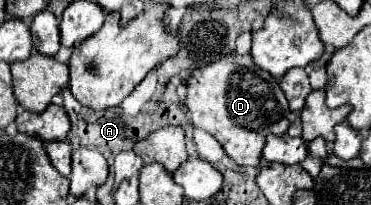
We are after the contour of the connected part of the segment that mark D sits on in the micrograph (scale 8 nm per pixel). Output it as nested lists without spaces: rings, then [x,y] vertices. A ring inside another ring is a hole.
[[[229,53],[203,69],[195,69],[187,79],[185,107],[191,113],[191,123],[211,133],[241,167],[257,167],[261,151],[269,163],[293,165],[305,159],[305,141],[301,137],[283,135],[289,127],[289,105],[279,81],[257,67],[249,53]],[[271,125],[273,135],[267,135],[271,133]]]

